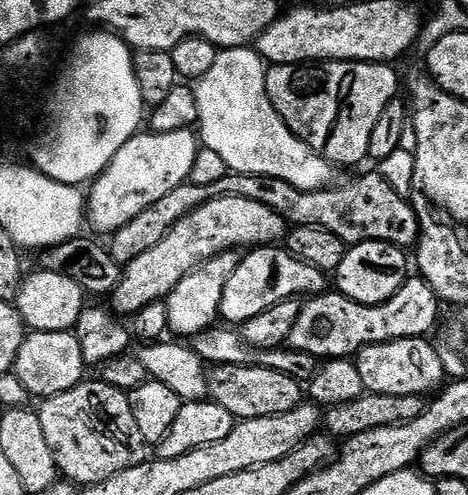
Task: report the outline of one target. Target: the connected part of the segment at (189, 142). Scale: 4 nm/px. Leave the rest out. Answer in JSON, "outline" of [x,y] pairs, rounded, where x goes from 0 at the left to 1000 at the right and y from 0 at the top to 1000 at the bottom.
{"outline":[[[412,263],[370,265],[368,269],[297,269],[239,317],[239,325],[199,364],[188,386],[188,451],[203,459],[220,479],[254,467],[282,438],[308,430],[316,414],[342,406],[357,390],[368,390],[385,372],[400,368],[410,349],[410,325],[427,281]]]}

